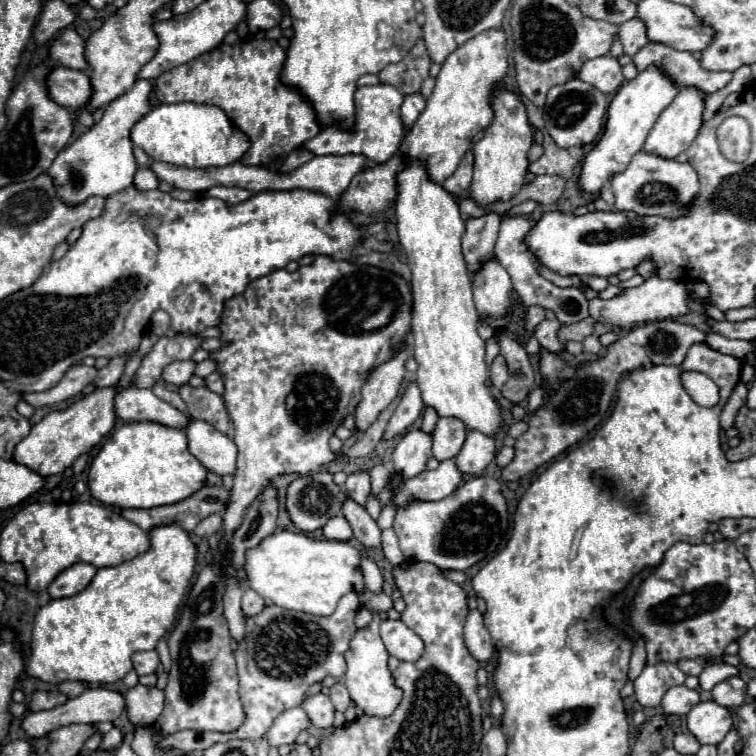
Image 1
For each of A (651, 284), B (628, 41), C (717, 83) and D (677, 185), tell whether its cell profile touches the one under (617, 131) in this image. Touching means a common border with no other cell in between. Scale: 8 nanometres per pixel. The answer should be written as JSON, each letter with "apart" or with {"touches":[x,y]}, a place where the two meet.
{"A":"apart","B":"apart","C":{"touches":[664,72]},"D":{"touches":[626,167]}}

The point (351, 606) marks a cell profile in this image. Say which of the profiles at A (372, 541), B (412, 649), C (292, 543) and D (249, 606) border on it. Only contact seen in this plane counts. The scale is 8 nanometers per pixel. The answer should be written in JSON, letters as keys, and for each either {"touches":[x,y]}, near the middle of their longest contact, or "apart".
{"A":"apart","B":"apart","C":{"touches":[309,612]},"D":{"touches":[258,613]}}

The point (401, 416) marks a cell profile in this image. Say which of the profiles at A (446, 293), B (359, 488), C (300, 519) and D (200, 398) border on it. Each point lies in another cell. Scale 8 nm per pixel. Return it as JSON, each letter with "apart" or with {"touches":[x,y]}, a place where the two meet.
{"A":{"touches":[420,391]},"B":"apart","C":"apart","D":"apart"}

